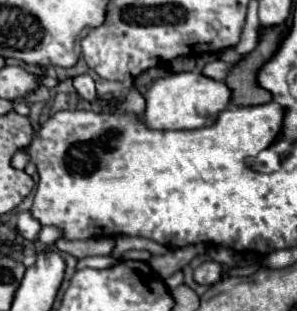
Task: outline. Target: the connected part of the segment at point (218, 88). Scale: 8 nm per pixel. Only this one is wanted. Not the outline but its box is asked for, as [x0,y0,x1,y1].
[138,71,230,129]

